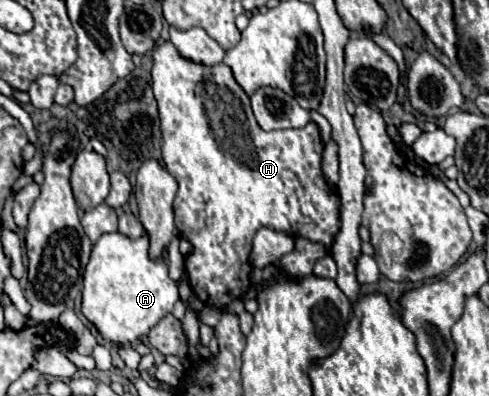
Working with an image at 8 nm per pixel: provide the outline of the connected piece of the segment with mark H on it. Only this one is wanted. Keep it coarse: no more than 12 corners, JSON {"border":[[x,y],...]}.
{"border":[[156,44],[188,282],[250,288],[260,224],[332,246],[314,122],[264,132],[226,64]]}

